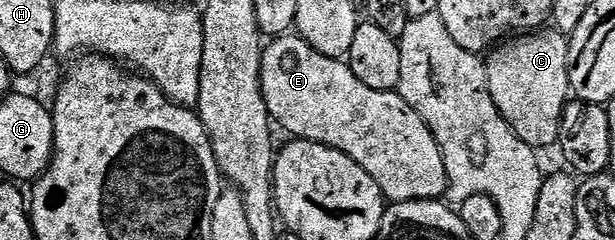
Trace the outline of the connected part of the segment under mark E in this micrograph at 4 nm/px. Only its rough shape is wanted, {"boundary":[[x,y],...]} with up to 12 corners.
{"boundary":[[297,34],[262,50],[270,119],[352,158],[387,201],[446,196],[397,91]]}

